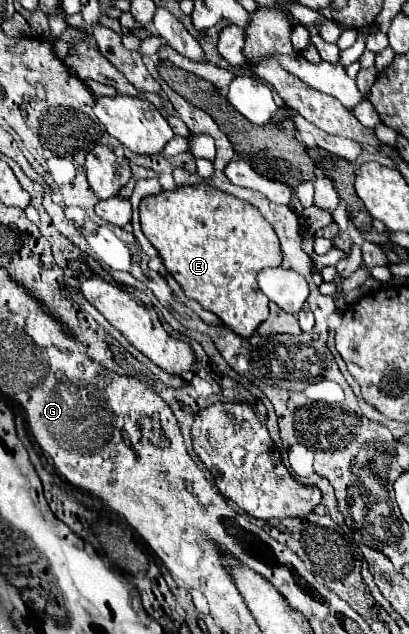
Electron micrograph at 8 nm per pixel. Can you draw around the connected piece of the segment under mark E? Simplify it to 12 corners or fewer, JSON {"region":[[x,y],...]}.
{"region":[[200,183],[140,223],[186,297],[250,337],[278,267],[258,209]]}

